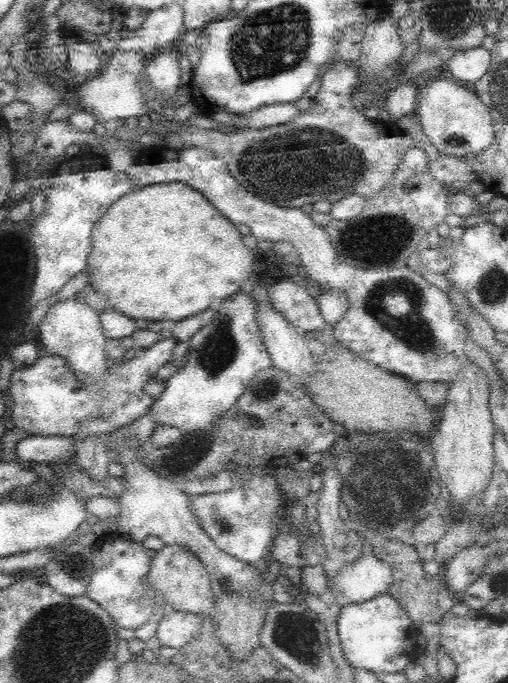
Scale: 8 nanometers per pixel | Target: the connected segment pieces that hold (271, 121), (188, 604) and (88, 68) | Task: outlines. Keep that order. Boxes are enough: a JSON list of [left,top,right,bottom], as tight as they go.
[[212,103,301,129],[147,544,215,614],[66,35,109,78]]

